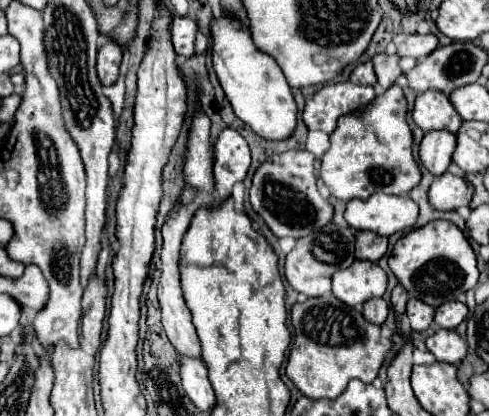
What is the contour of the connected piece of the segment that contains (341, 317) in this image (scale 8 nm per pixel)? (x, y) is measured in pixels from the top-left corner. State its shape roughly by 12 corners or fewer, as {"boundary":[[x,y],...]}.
{"boundary":[[331,293],[295,303],[285,373],[335,399],[373,383],[387,353],[379,325]]}

